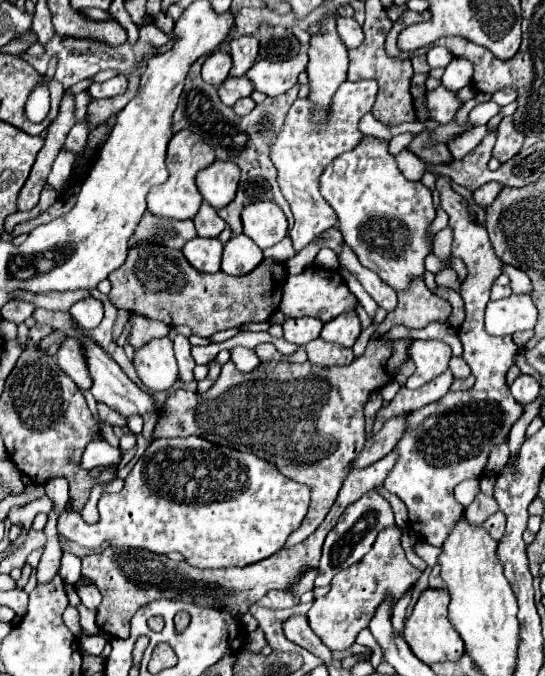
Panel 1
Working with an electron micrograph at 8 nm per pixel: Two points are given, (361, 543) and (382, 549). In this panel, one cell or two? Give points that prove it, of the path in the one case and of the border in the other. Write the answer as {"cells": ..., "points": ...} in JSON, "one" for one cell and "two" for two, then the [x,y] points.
{"cells":"two","points":[[331,585],[333,578],[341,570],[358,562],[365,554],[371,551],[379,532],[396,525]]}

